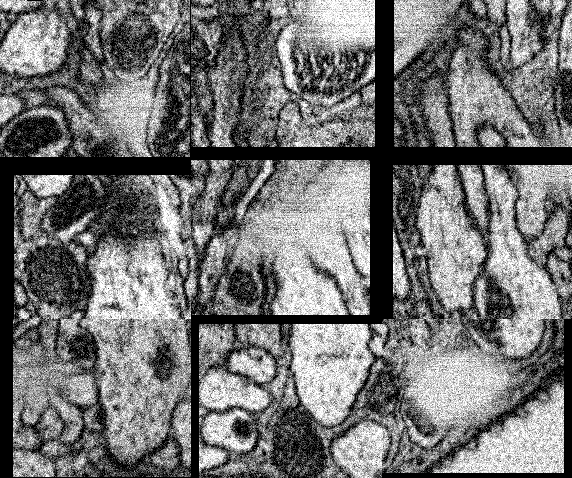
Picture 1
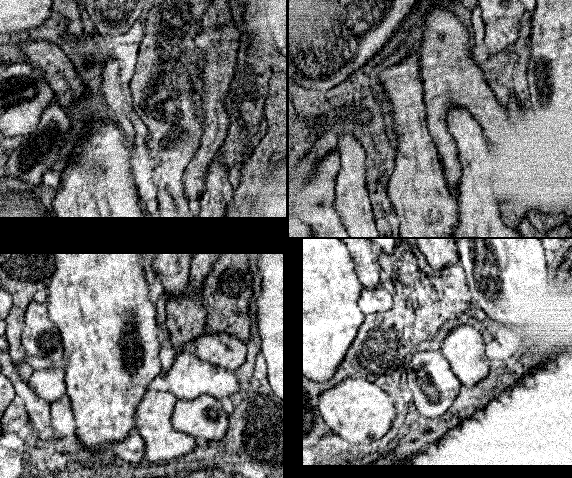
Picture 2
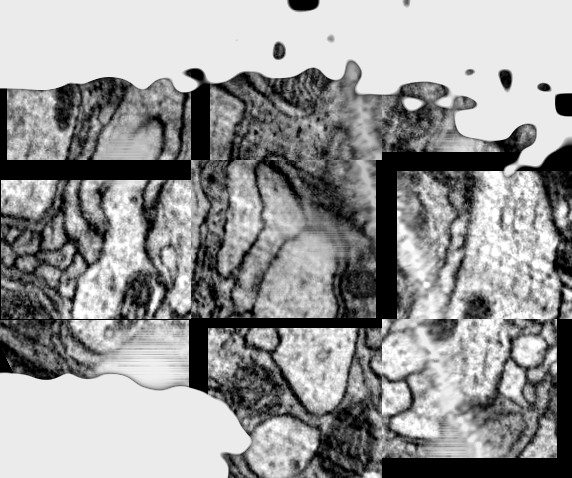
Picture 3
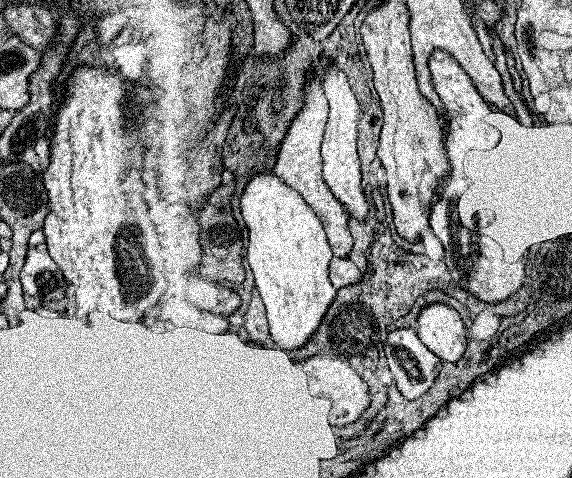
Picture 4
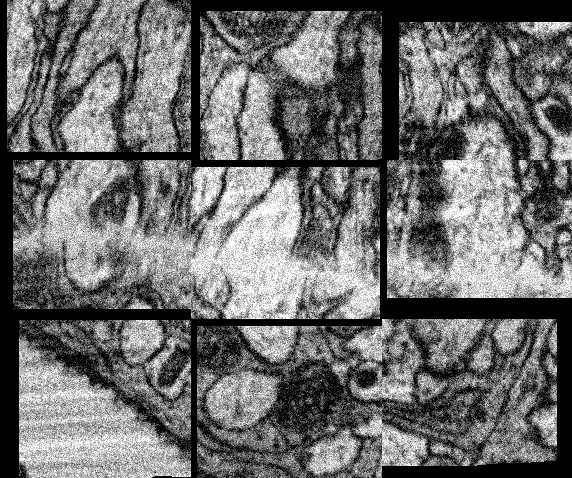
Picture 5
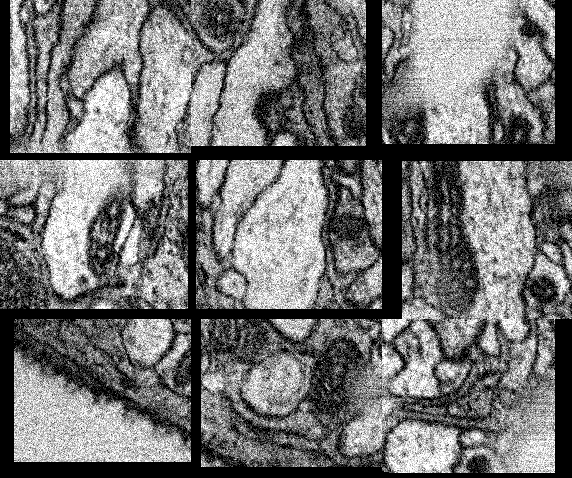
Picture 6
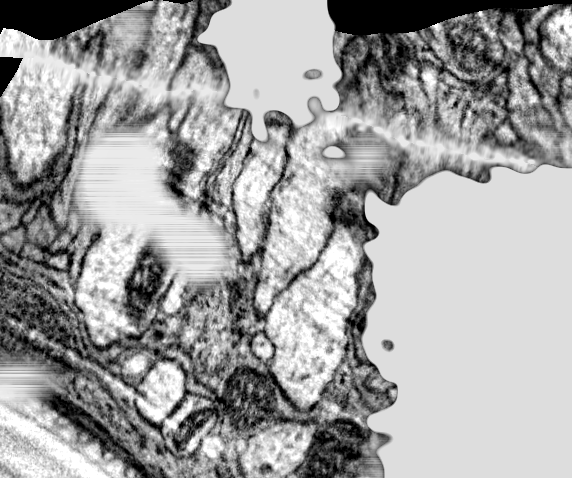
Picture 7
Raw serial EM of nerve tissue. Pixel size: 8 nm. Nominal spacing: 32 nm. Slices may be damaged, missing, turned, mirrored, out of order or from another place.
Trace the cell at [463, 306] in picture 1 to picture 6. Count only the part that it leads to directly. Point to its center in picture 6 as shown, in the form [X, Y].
[171, 55]

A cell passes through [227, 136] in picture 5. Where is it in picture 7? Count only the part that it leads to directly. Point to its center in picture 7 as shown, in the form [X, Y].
[263, 167]

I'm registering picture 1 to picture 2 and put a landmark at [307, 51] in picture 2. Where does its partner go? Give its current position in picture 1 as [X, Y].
[314, 62]

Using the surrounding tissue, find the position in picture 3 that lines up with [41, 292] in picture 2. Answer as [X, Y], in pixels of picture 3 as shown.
[566, 288]

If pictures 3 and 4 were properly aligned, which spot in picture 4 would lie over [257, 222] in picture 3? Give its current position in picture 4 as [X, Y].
[325, 170]

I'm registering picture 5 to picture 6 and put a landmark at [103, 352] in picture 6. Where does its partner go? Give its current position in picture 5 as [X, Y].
[101, 346]

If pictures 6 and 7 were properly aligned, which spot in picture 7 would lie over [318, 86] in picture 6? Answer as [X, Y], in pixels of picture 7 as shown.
[388, 184]

